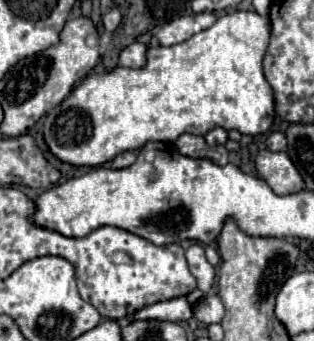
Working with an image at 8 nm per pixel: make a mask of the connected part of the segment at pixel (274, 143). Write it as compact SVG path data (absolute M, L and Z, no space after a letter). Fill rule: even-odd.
M272 132L266 140L270 152L284 152L286 150L286 136L282 132Z

